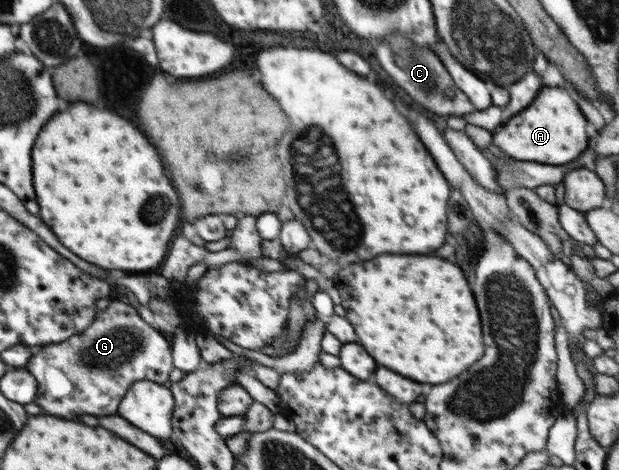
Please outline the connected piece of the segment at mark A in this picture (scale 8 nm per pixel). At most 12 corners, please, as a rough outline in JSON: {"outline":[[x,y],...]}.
{"outline":[[546,86],[493,132],[515,160],[563,165],[588,148],[585,114]]}

